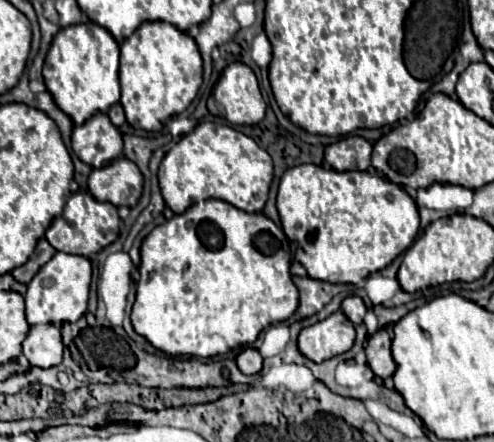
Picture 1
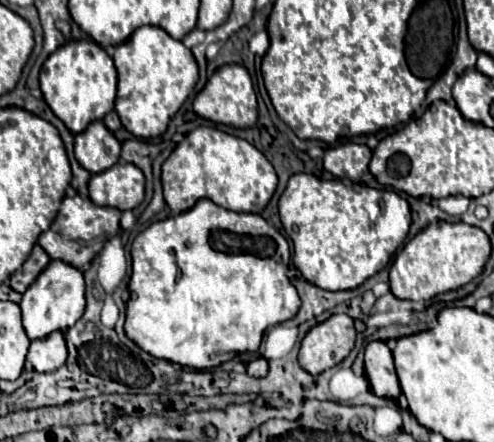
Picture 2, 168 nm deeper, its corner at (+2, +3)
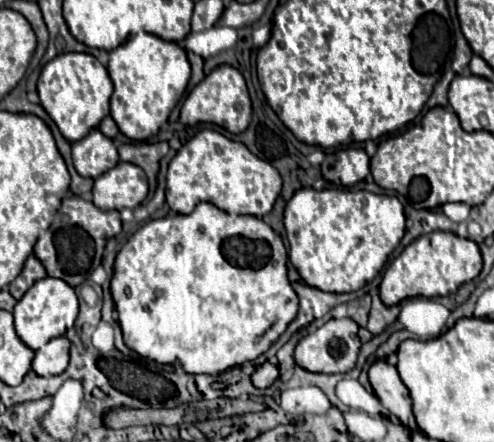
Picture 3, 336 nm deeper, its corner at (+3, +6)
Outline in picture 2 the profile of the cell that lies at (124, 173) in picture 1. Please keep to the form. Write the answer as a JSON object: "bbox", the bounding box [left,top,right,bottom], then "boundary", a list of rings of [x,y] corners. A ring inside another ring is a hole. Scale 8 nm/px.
{"bbox":[89,163,145,211],"boundary":[[[117,163],[89,179],[89,197],[97,205],[117,207],[121,211],[135,209],[145,195],[145,177],[133,163]]]}

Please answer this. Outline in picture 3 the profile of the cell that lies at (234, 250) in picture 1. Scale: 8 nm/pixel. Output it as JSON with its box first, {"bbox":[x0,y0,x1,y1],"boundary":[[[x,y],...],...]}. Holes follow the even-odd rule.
{"bbox":[110,202,298,376],"boundary":[[[202,202],[194,208],[192,214],[176,214],[176,216],[166,216],[160,220],[150,220],[148,224],[144,224],[142,228],[138,228],[130,240],[122,246],[122,250],[116,256],[114,262],[114,272],[112,272],[112,280],[110,280],[110,292],[112,292],[112,302],[114,308],[118,312],[118,324],[122,328],[124,334],[124,342],[130,350],[134,350],[136,354],[140,354],[146,360],[158,362],[158,364],[176,364],[180,362],[180,366],[188,372],[188,374],[210,374],[216,376],[220,372],[226,372],[234,366],[240,366],[242,362],[252,362],[256,360],[260,354],[264,354],[278,338],[280,334],[288,328],[288,324],[296,318],[298,314],[298,300],[296,300],[296,292],[290,286],[288,280],[288,254],[286,248],[282,244],[282,238],[260,218],[256,216],[230,216],[224,210]]]}

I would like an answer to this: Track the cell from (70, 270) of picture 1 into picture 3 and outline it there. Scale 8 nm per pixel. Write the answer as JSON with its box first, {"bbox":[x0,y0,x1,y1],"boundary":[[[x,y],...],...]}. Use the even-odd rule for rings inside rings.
{"bbox":[14,278,78,350],"boundary":[[[44,278],[38,280],[14,306],[14,326],[18,338],[32,350],[38,350],[48,340],[56,336],[64,336],[68,328],[74,326],[74,320],[78,316],[78,298],[74,294],[74,288],[68,286],[64,280],[58,278]]]}

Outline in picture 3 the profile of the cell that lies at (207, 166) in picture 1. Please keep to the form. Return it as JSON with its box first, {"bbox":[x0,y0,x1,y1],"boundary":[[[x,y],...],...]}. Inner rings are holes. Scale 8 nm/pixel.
{"bbox":[166,130,282,216],"boundary":[[[200,130],[188,140],[168,166],[166,202],[176,214],[190,214],[196,204],[210,202],[228,214],[266,216],[282,190],[282,178],[278,170],[256,158],[242,142],[228,140],[216,130]]]}

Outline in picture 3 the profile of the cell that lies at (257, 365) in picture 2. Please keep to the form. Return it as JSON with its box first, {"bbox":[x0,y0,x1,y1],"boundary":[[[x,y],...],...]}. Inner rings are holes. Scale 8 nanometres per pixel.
{"bbox":[252,362,278,390],"boundary":[[[264,362],[264,364],[258,366],[256,372],[252,374],[252,384],[254,384],[256,388],[264,390],[264,388],[272,386],[272,384],[276,382],[276,378],[278,378],[278,368],[272,366],[270,362]]]}

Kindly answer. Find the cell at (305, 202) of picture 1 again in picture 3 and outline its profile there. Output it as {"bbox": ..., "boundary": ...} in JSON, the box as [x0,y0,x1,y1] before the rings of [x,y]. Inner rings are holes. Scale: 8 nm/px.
{"bbox":[284,190,406,292],"boundary":[[[298,190],[284,210],[284,226],[290,244],[290,262],[308,286],[320,288],[322,292],[356,292],[364,284],[372,282],[384,268],[388,256],[400,244],[404,236],[406,216],[402,204],[394,196],[372,194],[366,190]]]}

